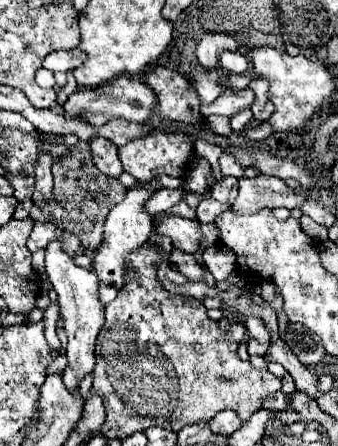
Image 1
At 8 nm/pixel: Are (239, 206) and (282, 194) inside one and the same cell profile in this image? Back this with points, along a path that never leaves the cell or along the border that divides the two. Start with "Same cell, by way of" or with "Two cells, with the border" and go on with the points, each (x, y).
Same cell, by way of (260, 197)

